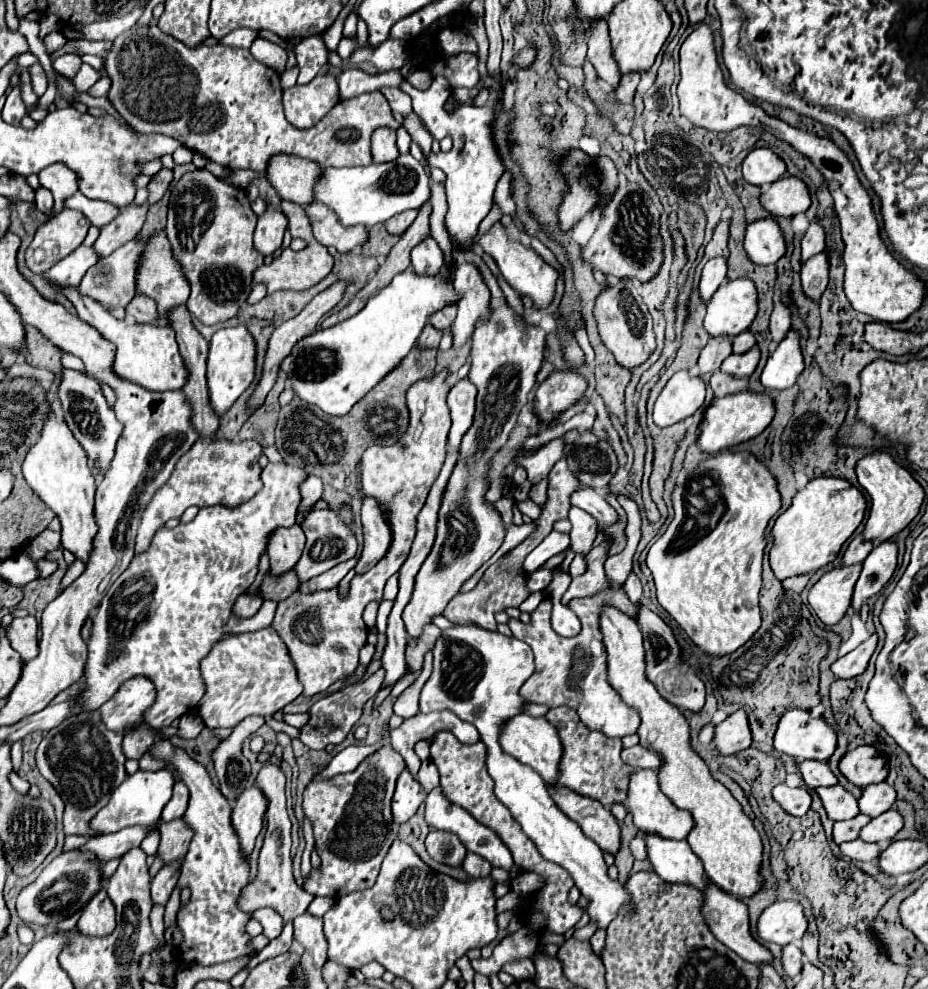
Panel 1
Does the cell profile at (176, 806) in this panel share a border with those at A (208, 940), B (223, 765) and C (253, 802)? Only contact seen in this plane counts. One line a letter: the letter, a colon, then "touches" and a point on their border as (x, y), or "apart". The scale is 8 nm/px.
A: touches (189, 795)
B: apart
C: apart

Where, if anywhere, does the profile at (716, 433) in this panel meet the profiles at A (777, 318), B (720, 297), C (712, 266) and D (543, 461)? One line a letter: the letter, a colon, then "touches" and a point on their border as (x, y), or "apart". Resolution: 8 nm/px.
A: apart
B: apart
C: apart
D: apart

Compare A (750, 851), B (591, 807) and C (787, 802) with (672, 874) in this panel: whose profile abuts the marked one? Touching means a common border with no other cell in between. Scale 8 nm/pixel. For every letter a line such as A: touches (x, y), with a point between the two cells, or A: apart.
A: touches (699, 860)
B: apart
C: apart

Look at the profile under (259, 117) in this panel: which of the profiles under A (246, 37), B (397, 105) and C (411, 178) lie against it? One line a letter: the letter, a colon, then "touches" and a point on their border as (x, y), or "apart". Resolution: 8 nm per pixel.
A: touches (233, 46)
B: touches (386, 99)
C: touches (349, 166)

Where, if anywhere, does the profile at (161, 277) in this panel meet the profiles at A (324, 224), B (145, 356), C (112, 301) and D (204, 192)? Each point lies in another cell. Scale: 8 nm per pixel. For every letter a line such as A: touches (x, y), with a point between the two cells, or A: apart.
A: apart
B: touches (161, 325)
C: touches (138, 266)
D: touches (179, 264)

